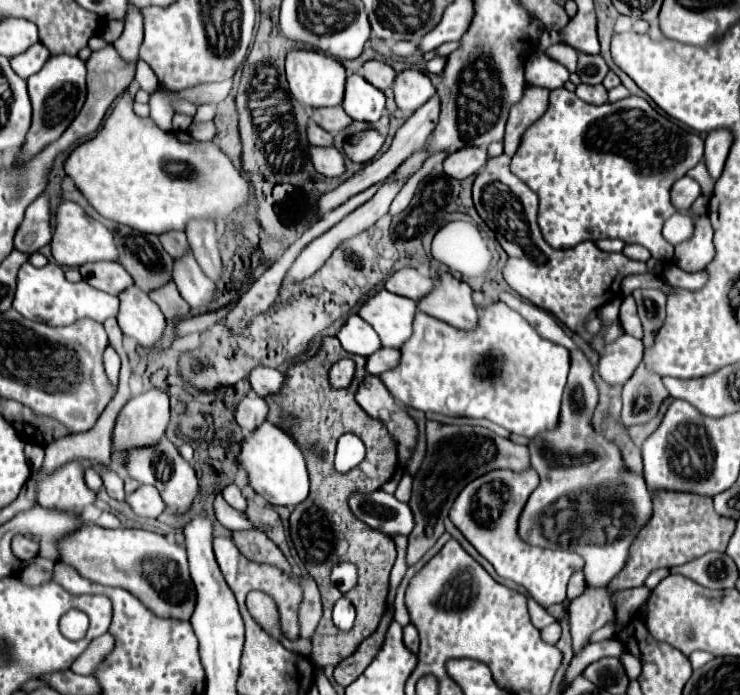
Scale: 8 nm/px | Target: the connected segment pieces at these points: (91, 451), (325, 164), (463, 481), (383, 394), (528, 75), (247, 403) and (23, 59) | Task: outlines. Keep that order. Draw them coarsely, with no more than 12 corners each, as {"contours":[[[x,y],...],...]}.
{"contours":[[[117,396],[85,434],[45,448],[49,474],[85,456],[111,464],[111,432],[123,402]],[[311,146],[311,162],[323,176],[345,172],[335,146]],[[427,422],[407,502],[413,566],[479,474],[529,466],[525,446],[477,426]],[[367,374],[355,400],[381,420],[407,464],[417,426],[377,376]],[[547,54],[525,62],[531,86],[555,90],[569,80],[569,70]],[[245,396],[235,406],[235,422],[249,434],[267,416],[259,396]],[[37,42],[11,58],[23,80],[43,68],[51,54]]]}

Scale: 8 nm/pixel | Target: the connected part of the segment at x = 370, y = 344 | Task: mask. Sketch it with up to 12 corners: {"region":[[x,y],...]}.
{"region":[[357,314],[339,328],[347,352],[369,356],[381,348],[375,330]]}

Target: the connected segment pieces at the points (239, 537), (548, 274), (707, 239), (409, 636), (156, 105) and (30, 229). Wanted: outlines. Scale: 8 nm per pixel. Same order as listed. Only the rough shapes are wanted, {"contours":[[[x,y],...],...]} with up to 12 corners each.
{"contours":[[[257,528],[233,532],[243,556],[291,572],[283,552]],[[487,160],[475,208],[503,278],[571,332],[647,264],[593,242],[555,250],[535,192]],[[707,216],[695,220],[693,236],[675,246],[679,266],[703,270],[715,256]],[[409,624],[403,628],[403,644],[409,652],[417,654],[419,634]],[[151,94],[151,118],[169,132],[173,108],[165,94]],[[41,194],[15,234],[15,250],[33,254],[51,240],[49,198]]]}

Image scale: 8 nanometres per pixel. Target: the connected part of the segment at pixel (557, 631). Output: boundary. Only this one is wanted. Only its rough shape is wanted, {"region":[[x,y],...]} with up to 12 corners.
{"region":[[557,622],[541,630],[547,644],[557,644],[561,628]]}

